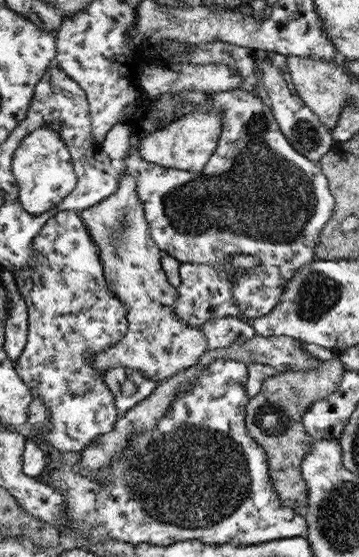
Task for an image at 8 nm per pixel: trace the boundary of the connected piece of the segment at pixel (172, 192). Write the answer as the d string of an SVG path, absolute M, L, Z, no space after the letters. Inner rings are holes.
M239 85L231 91L213 92L206 106L182 103L178 114L168 116L166 124L148 117L149 103L150 101L136 102L135 99L124 108L120 123L132 130L134 140L130 152L123 158L125 171L136 179L153 241L163 250L163 254L173 256L185 264L205 264L217 268L229 264L237 256L253 256L257 260L257 267L237 269L233 276L236 304L246 317L256 319L268 315L281 302L288 280L295 278L297 271L318 259L316 248L320 244L320 234L336 206L336 199L327 186L327 177L323 175L318 162L309 160L292 147L281 132L271 107L267 107L261 97L241 90ZM205 110L219 111L222 114L223 131L220 134L218 155L209 160L203 171L195 173L168 169L140 156L141 140L183 115Z

